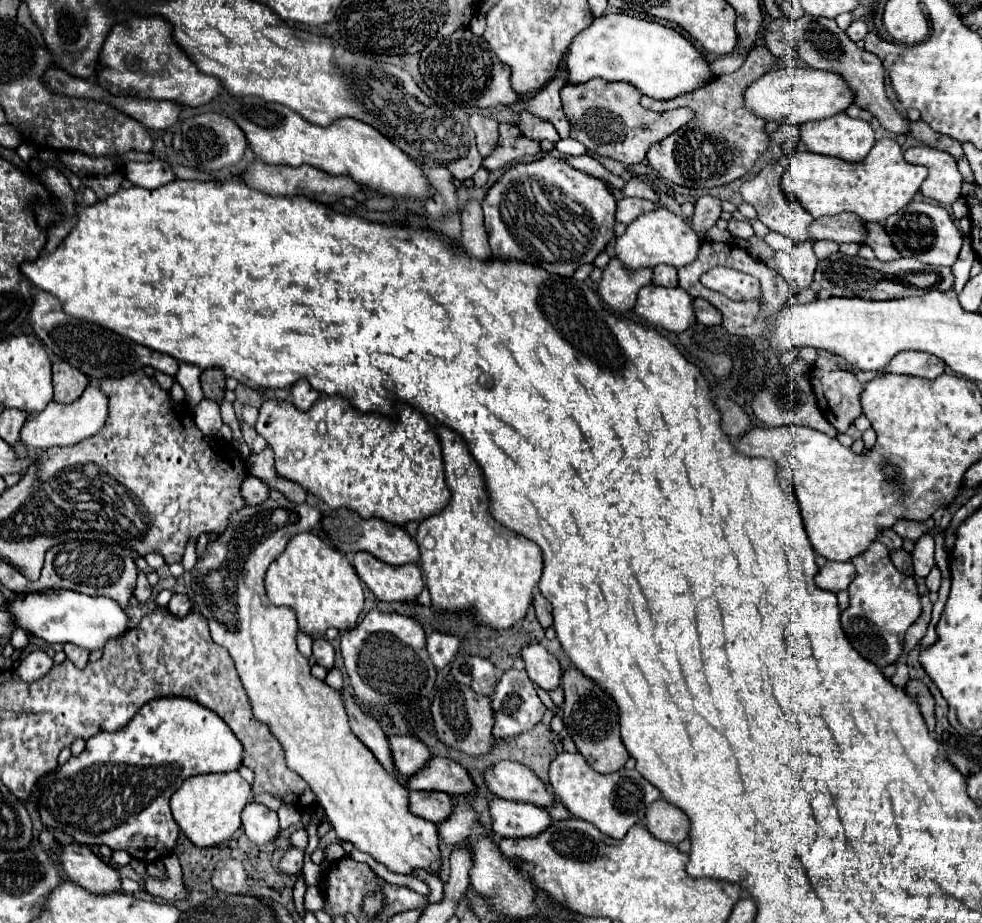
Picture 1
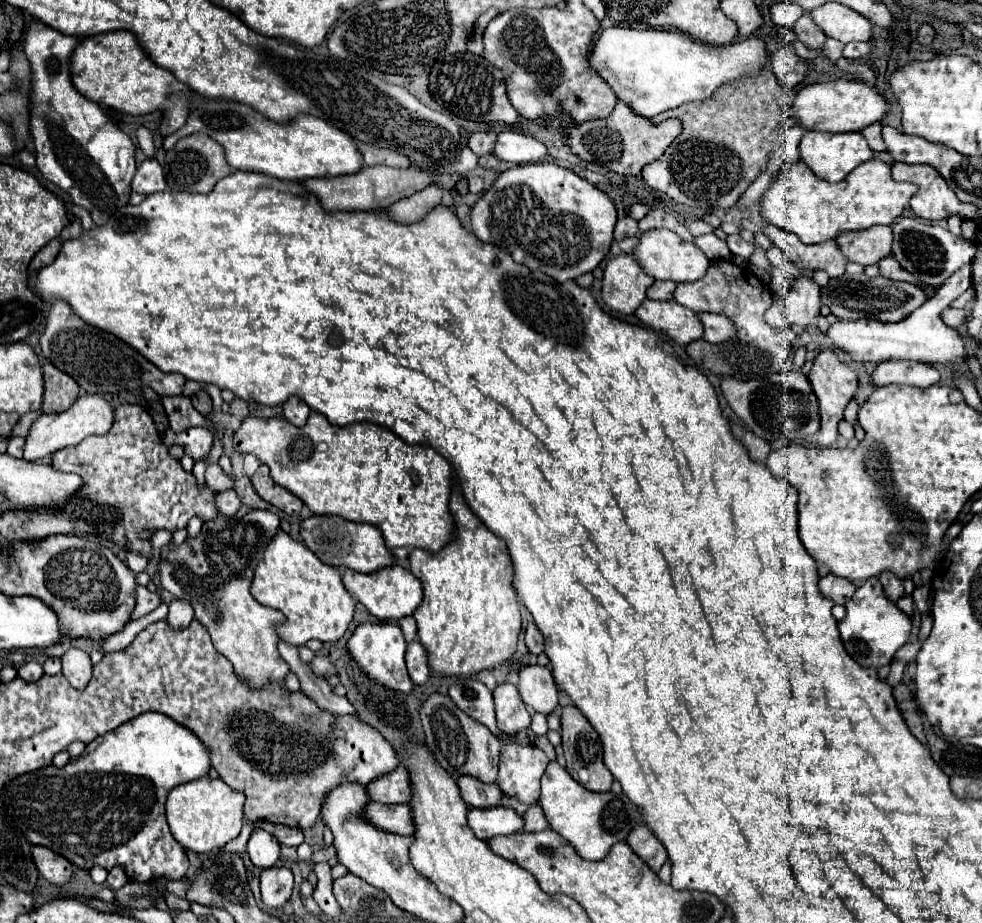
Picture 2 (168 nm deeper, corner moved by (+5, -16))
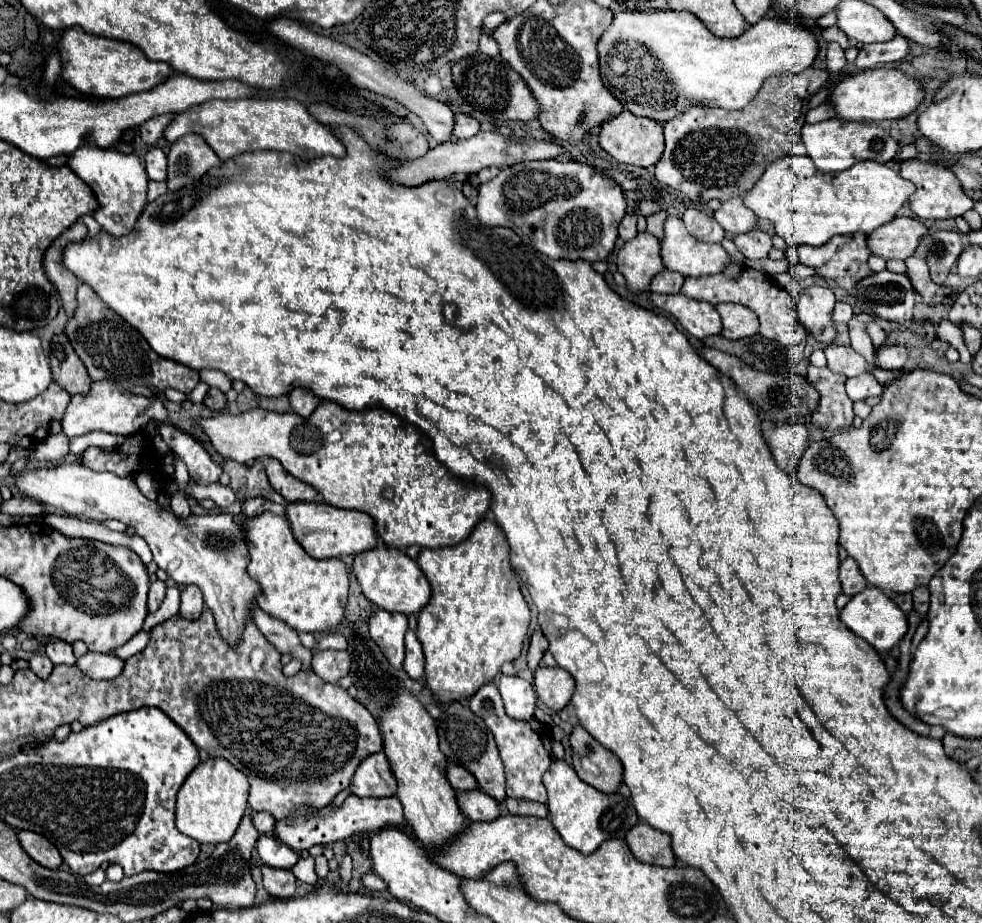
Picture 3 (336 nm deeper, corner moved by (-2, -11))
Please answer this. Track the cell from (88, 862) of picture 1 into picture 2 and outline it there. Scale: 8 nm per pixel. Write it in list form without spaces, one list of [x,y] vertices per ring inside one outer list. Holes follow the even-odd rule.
[[[33,846],[31,852],[37,864],[37,870],[47,882],[55,886],[63,886],[73,878],[73,864],[69,864],[69,860],[65,860],[63,856],[57,856],[53,850],[43,846]]]

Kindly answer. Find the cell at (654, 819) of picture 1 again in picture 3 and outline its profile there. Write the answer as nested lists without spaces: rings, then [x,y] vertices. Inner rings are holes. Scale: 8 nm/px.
[[[638,823],[636,827],[632,827],[626,835],[626,843],[632,855],[644,863],[672,867],[676,861],[670,847],[670,835],[656,831],[646,823]]]

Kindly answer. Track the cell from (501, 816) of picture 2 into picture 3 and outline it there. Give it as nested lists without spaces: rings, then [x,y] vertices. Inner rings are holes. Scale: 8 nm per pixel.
[[[456,791],[456,801],[470,821],[492,821],[500,815],[500,803],[482,791]]]

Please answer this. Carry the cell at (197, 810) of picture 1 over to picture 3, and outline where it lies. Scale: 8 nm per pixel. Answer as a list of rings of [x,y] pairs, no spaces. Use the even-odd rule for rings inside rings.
[[[226,759],[202,761],[184,781],[176,801],[176,827],[198,843],[222,843],[232,839],[246,813],[248,777]]]

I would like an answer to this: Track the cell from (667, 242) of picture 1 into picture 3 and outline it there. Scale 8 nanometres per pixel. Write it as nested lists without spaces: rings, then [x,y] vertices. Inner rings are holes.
[[[668,215],[666,219],[666,237],[662,241],[662,259],[666,269],[670,271],[678,271],[684,277],[702,277],[702,275],[714,275],[714,273],[722,273],[726,269],[726,265],[730,263],[738,263],[734,261],[726,249],[720,243],[706,243],[706,241],[698,241],[694,235],[690,235],[682,223],[682,219]]]

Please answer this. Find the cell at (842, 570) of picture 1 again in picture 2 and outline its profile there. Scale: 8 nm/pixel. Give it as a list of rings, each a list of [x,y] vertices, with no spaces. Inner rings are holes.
[[[827,574],[825,578],[819,580],[819,590],[825,598],[833,600],[835,604],[845,604],[847,600],[851,600],[857,586],[845,578],[839,578],[835,574]]]

